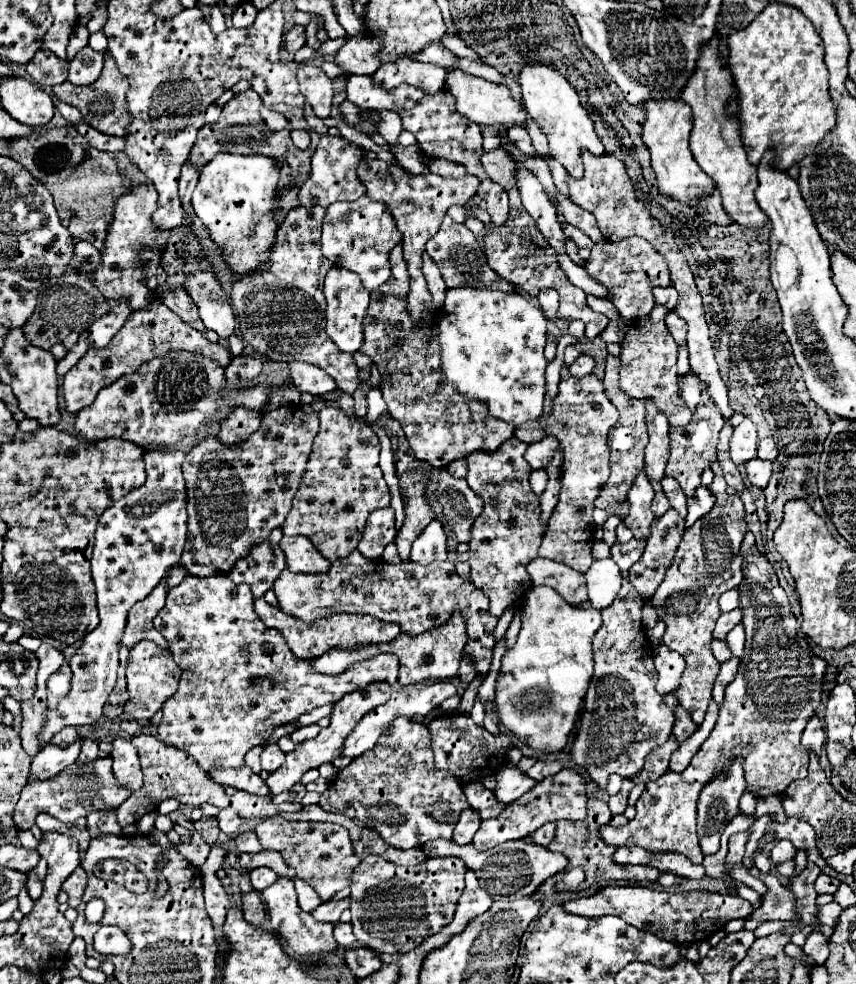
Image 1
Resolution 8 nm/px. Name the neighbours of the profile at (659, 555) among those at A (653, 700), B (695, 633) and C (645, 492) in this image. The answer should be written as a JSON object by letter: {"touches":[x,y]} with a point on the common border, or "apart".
{"A":{"touches":[628,573]},"B":{"touches":[668,565]},"C":{"touches":[649,529]}}

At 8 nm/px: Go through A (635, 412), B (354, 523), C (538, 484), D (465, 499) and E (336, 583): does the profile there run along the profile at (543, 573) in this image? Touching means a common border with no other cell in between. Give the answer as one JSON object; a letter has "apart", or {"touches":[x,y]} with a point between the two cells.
{"A":"apart","B":"apart","C":"apart","D":"apart","E":"apart"}

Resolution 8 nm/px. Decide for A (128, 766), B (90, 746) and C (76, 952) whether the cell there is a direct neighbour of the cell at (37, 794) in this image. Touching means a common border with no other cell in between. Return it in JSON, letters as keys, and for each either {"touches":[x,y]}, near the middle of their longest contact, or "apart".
{"A":{"touches":[116,776]},"B":{"touches":[87,762]},"C":"apart"}

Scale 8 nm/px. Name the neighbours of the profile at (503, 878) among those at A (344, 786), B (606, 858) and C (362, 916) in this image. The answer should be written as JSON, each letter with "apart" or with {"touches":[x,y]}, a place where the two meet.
{"A":{"touches":[436,839]},"B":{"touches":[562,854]},"C":{"touches":[450,855]}}

